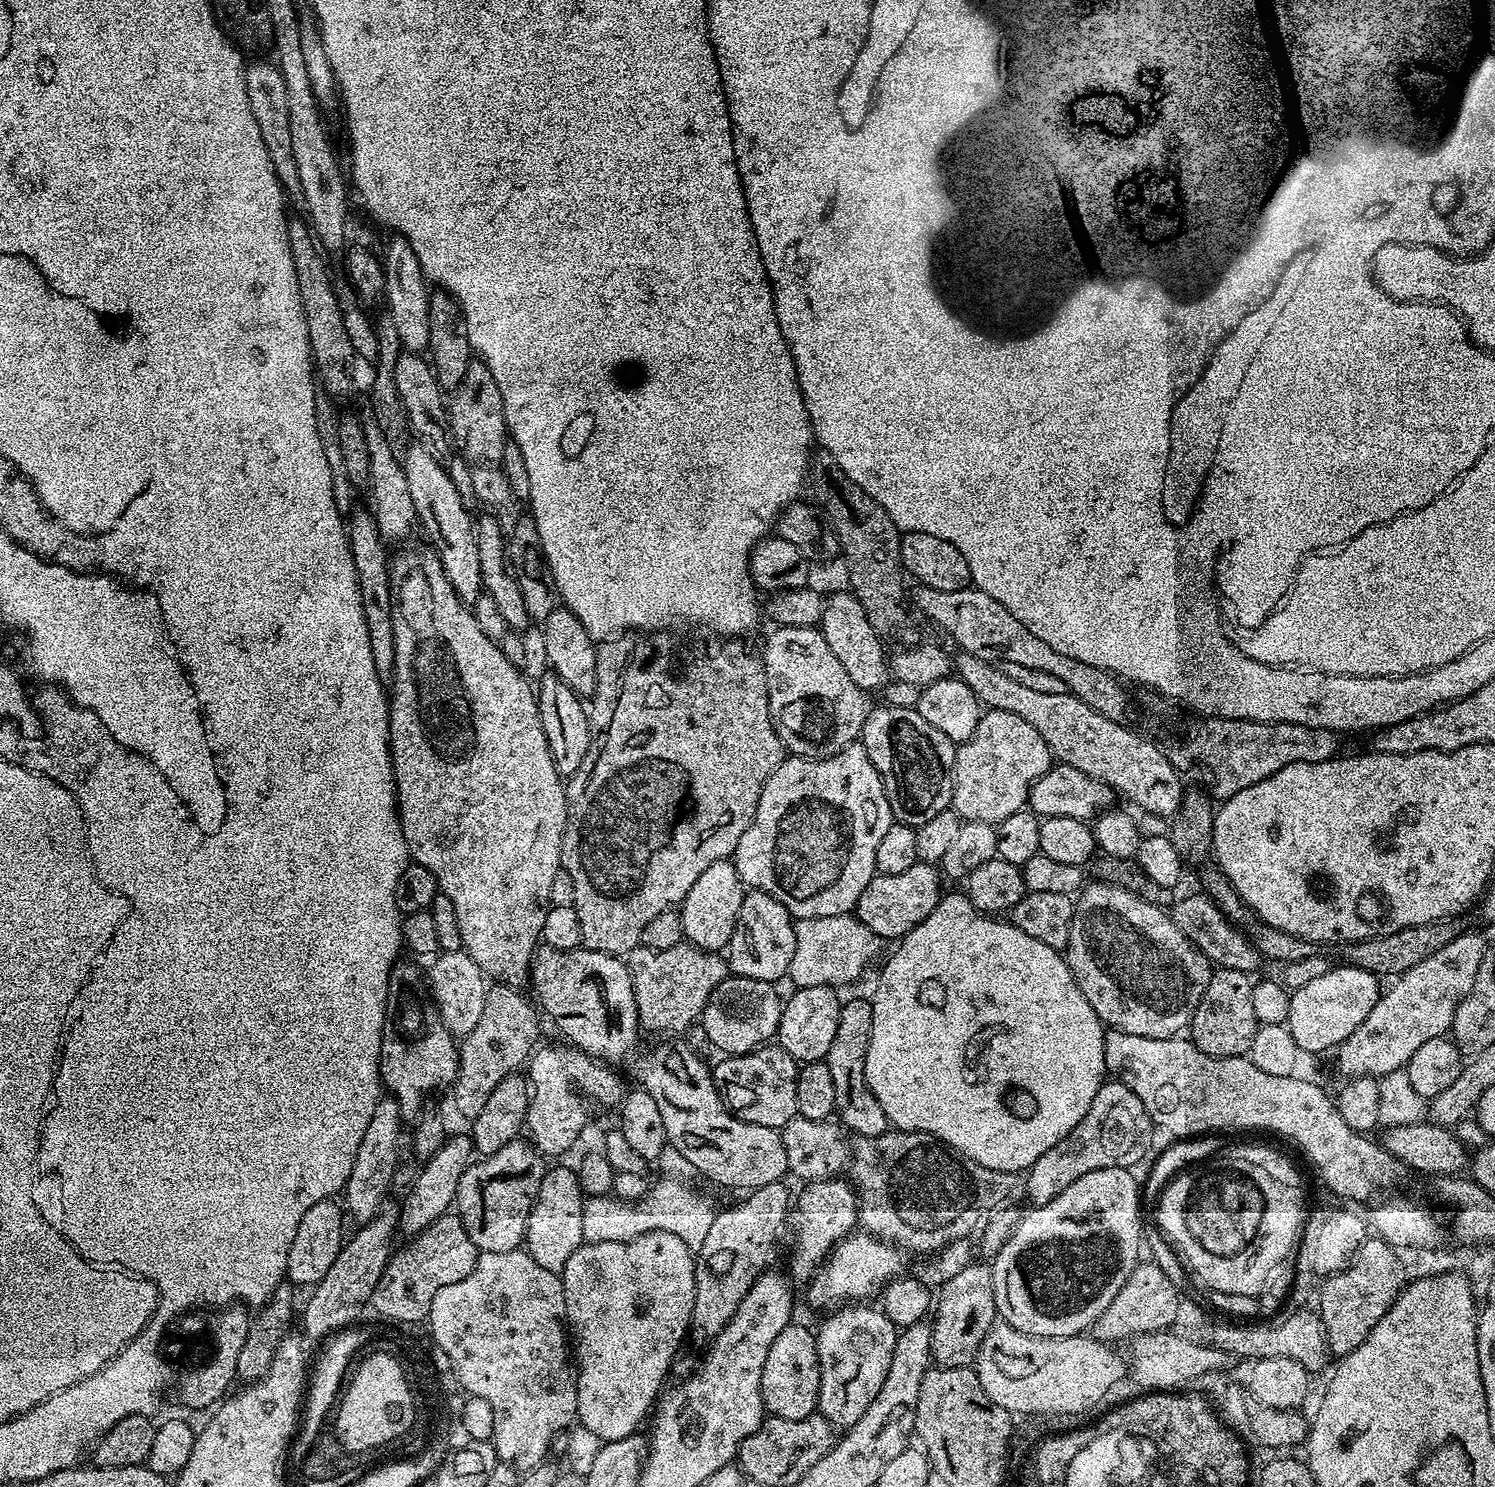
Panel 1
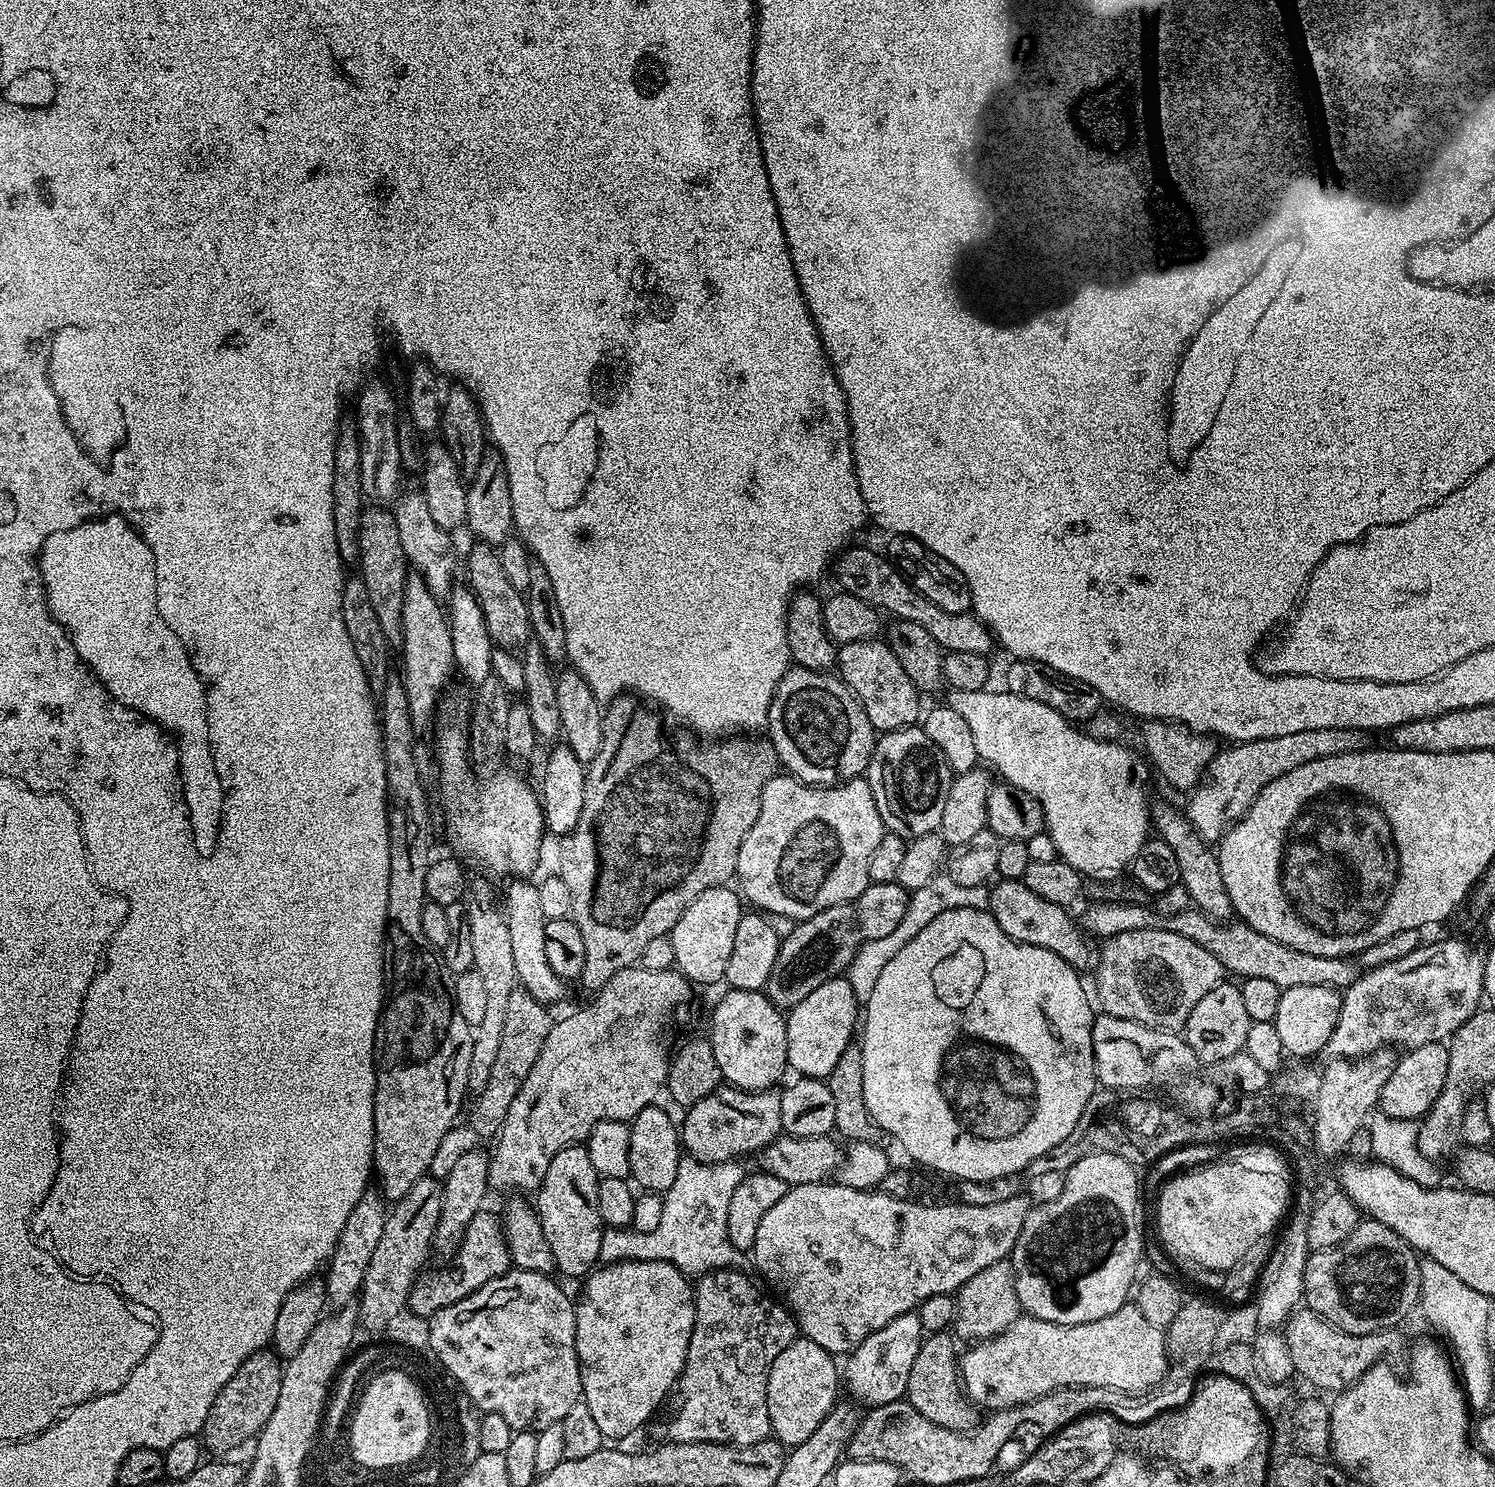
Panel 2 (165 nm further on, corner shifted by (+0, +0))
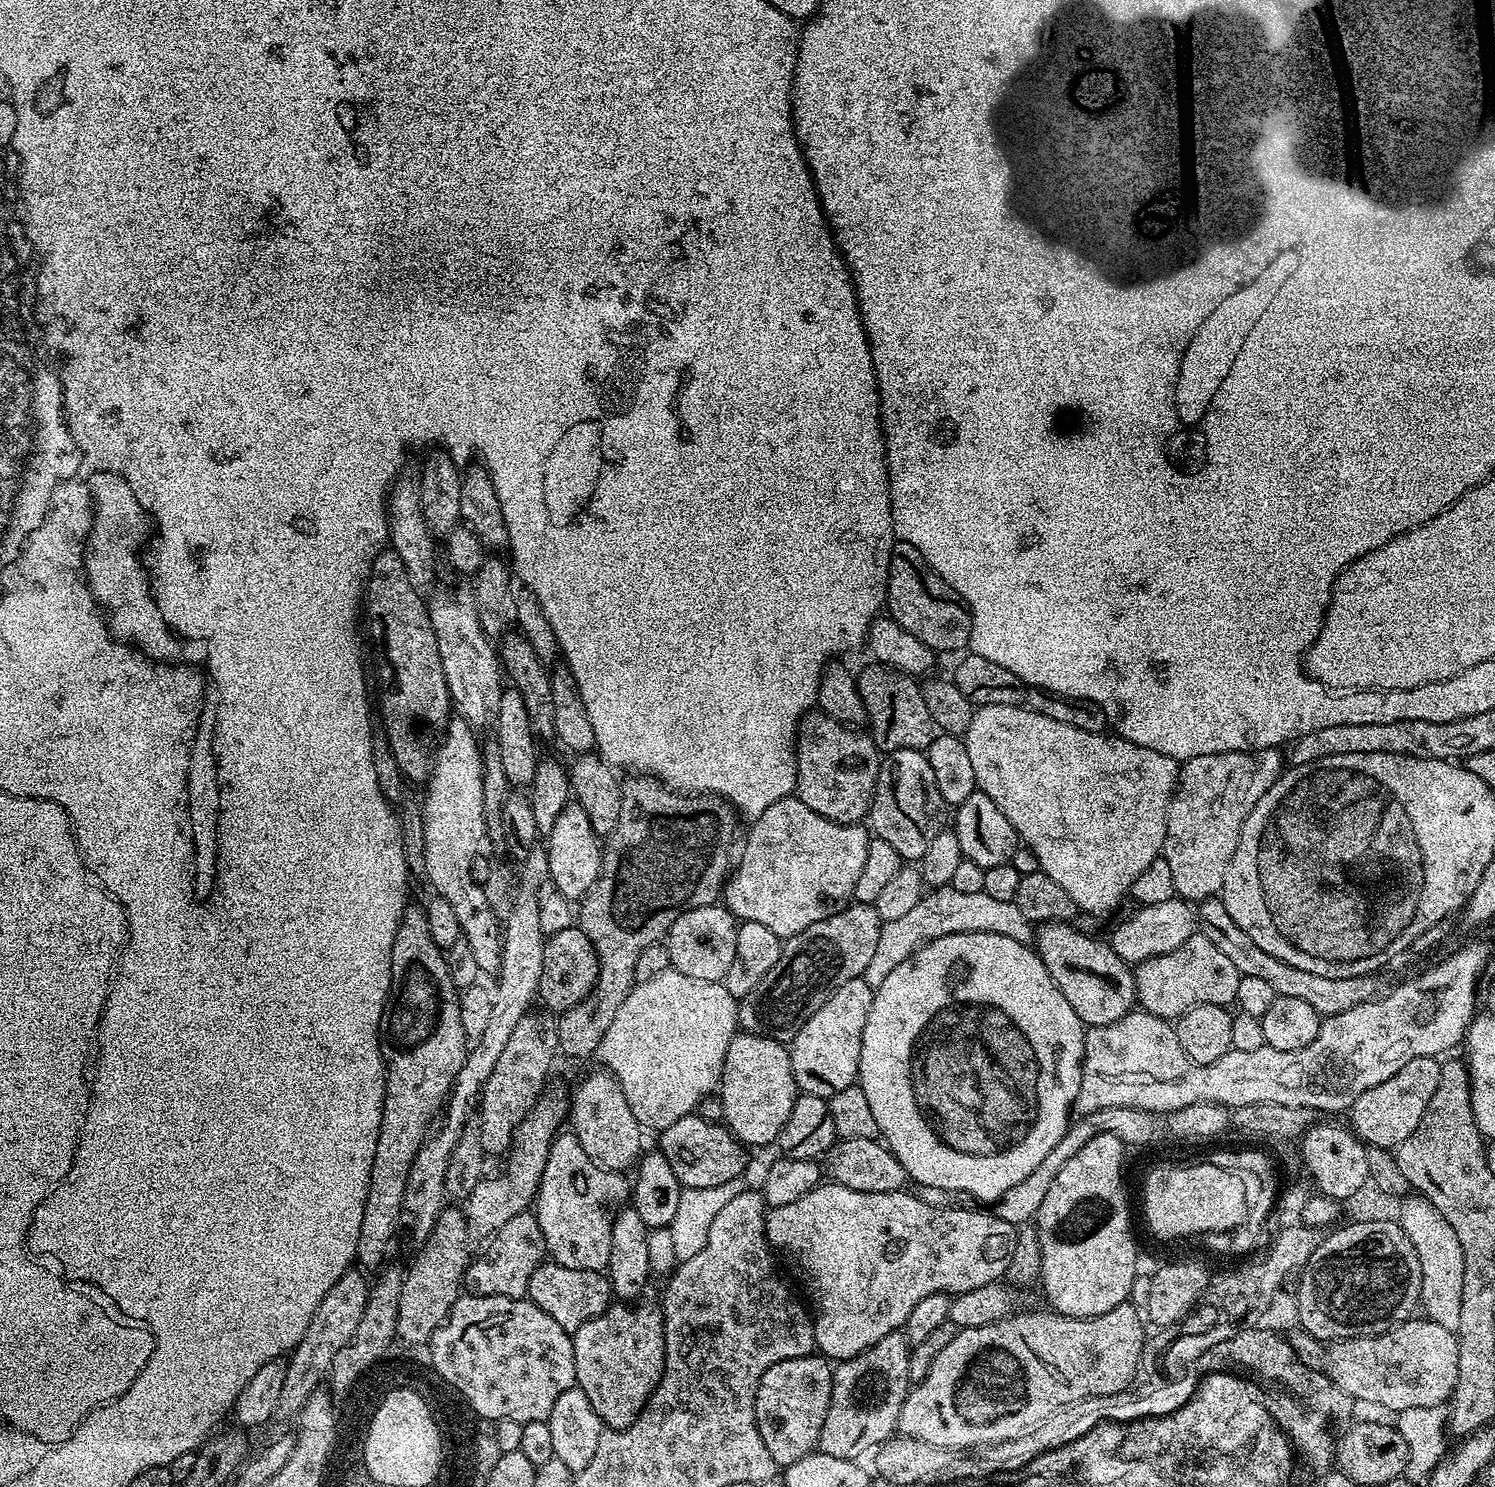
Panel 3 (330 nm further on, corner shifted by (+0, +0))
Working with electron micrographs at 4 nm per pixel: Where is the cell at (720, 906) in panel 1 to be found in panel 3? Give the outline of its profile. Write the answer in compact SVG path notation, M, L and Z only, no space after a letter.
M720 902L684 912L666 937L671 967L693 978L723 981L734 962L737 927L736 917Z

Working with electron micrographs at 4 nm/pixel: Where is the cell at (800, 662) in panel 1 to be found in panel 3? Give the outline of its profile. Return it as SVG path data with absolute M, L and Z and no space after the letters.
M822 711L804 713L796 727L795 795L835 824L859 824L869 815L882 753L867 731L838 722Z

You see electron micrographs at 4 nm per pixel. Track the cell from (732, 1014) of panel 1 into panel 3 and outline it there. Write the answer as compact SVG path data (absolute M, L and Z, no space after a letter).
M737 1031L726 1050L718 1095L724 1107L723 1123L741 1144L775 1145L798 1095L788 1048L781 1041L761 1033Z

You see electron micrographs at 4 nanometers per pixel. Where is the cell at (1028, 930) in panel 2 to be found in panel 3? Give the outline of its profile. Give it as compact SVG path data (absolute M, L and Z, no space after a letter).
M1058 920L1039 925L1034 932L1036 952L1058 990L1062 990L1062 998L1070 1002L1085 1026L1093 1028L1118 1022L1137 1003L1133 969L1115 953L1107 939L1100 939L1079 932L1075 923Z

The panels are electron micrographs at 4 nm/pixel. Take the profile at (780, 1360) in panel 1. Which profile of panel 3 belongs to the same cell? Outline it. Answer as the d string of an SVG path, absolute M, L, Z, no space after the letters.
M819 1354L790 1358L786 1362L778 1362L762 1374L762 1382L756 1395L756 1425L762 1434L762 1442L766 1442L766 1450L770 1450L777 1466L787 1466L798 1462L798 1458L806 1458L817 1451L819 1434L830 1410L831 1380L833 1365Z

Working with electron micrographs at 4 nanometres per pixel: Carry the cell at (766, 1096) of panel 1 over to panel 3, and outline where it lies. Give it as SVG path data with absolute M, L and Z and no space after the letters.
M698 1114L682 1117L659 1133L658 1150L670 1162L670 1170L684 1188L722 1186L722 1182L741 1179L748 1168L749 1149L741 1144L723 1123L703 1120Z

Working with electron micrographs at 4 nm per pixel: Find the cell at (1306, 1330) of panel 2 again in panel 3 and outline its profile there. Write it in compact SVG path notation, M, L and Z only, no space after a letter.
M1409 1318L1395 1324L1390 1330L1376 1336L1351 1336L1329 1343L1326 1348L1327 1379L1340 1389L1345 1397L1365 1400L1380 1408L1389 1408L1392 1414L1422 1406L1438 1406L1451 1401L1454 1382L1458 1382L1458 1342L1453 1329L1438 1326L1427 1318Z

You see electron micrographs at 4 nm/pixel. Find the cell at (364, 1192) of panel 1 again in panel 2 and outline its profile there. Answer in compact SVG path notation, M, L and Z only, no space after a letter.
M369 1190L358 1198L358 1206L350 1210L350 1218L346 1218L346 1226L338 1234L338 1242L332 1251L332 1259L326 1265L328 1276L323 1277L324 1291L333 1305L344 1306L348 1300L359 1293L362 1286L362 1278L366 1278L366 1266L370 1266L370 1257L374 1255L374 1249L382 1239L382 1230L388 1221L389 1209L386 1201L379 1191Z

